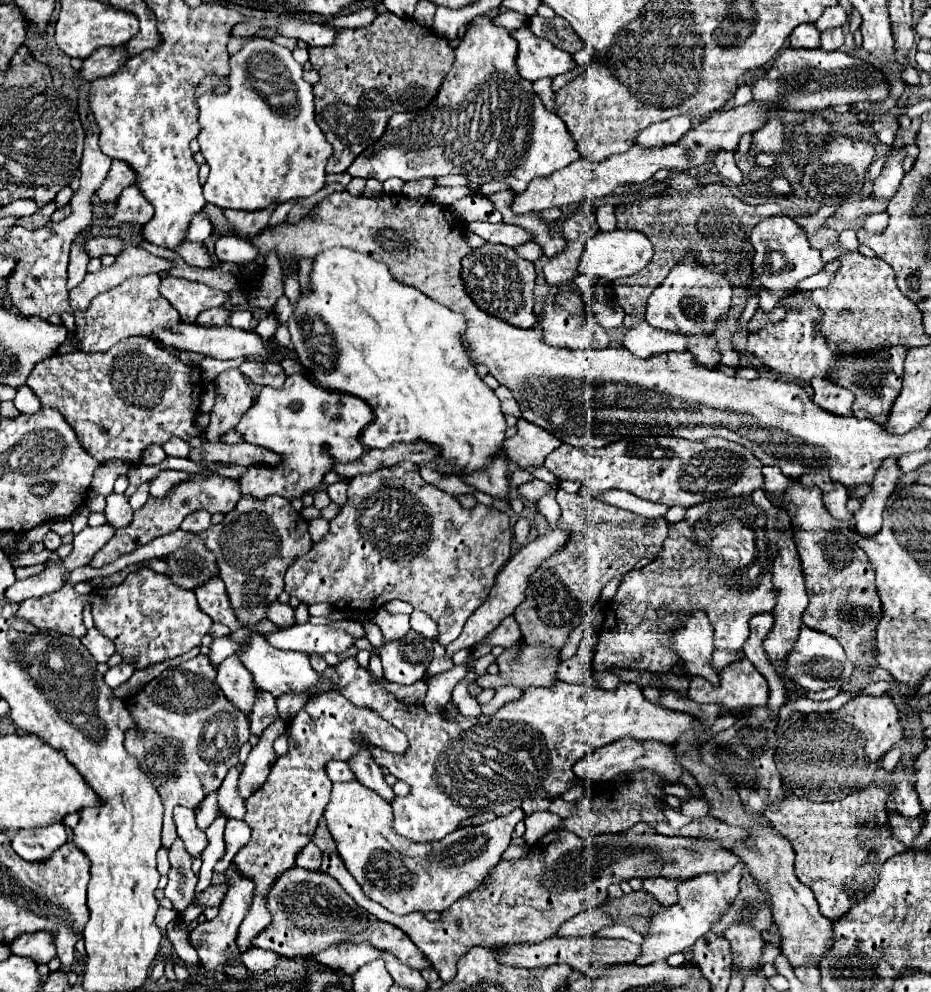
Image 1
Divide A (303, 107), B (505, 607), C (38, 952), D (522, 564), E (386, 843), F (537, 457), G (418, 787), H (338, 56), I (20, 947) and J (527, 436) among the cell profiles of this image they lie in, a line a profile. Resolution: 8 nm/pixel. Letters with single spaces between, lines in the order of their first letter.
A
B D
C I
E
F J
G
H

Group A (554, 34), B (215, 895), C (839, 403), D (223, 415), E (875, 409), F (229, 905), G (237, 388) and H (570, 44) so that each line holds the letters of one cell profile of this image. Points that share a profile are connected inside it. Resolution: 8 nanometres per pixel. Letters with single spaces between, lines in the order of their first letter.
A H
B
C
D G
E
F

